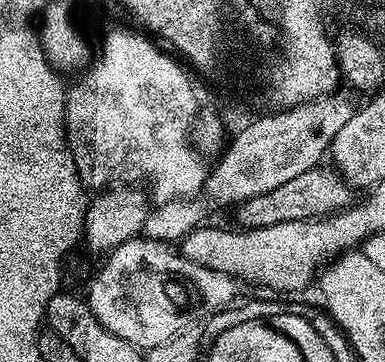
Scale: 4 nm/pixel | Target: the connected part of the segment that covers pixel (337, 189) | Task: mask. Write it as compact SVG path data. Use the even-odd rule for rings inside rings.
M318 165L307 169L307 173L299 173L299 177L279 185L279 189L271 189L271 193L259 193L259 197L251 197L236 204L237 219L241 222L238 224L245 229L263 229L267 225L279 225L283 221L320 219L345 210L354 202L354 188L336 170L326 167Z

